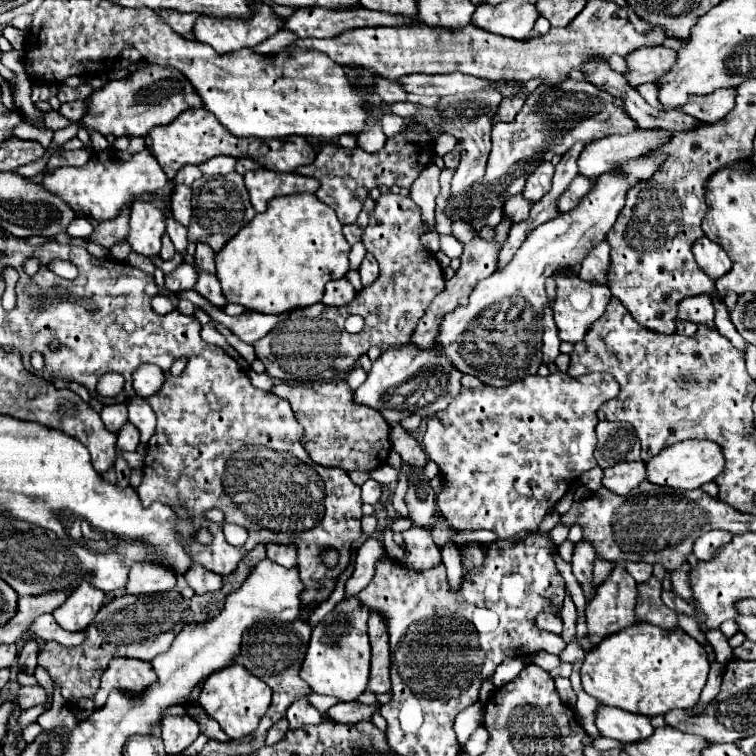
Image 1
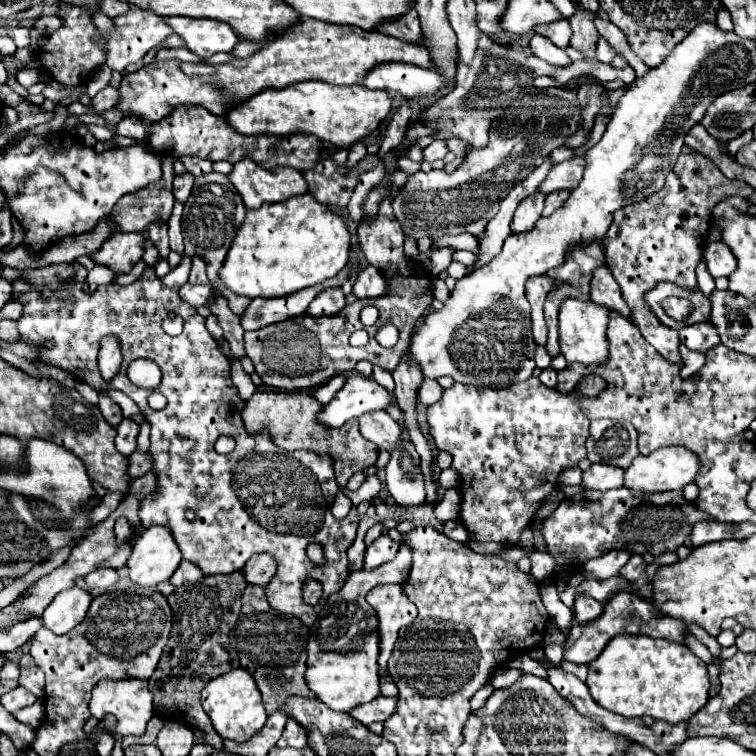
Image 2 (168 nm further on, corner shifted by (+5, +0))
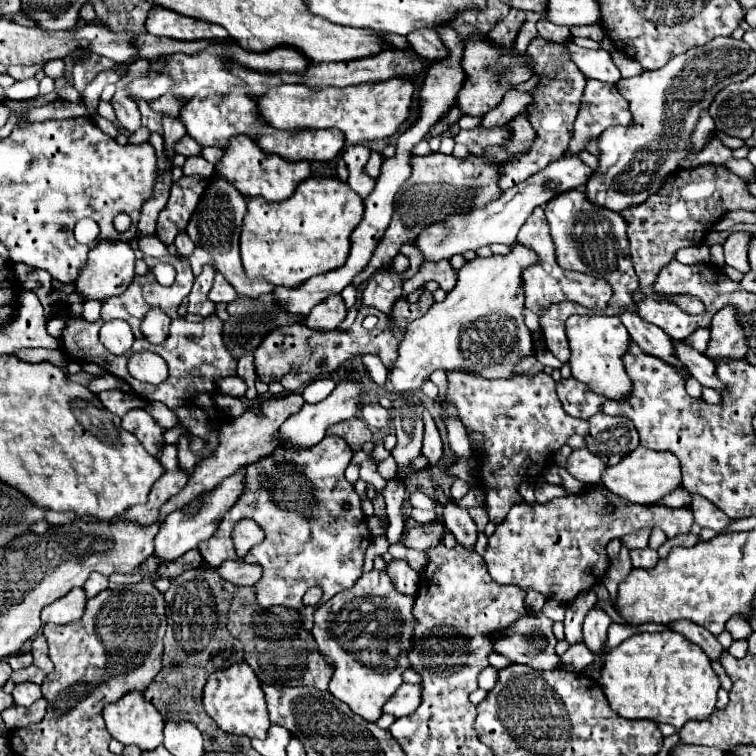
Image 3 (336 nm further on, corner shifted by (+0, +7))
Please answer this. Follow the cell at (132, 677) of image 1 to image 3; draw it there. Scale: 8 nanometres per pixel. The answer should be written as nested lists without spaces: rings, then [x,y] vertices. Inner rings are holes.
[[[128,691],[116,703],[108,703],[102,715],[108,733],[122,745],[134,743],[142,751],[162,745],[164,719],[140,691]]]

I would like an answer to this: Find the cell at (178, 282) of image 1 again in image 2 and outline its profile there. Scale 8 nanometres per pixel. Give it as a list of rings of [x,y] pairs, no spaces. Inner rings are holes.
[[[185,284],[185,286],[179,290],[179,296],[181,296],[187,304],[199,308],[199,306],[207,306],[209,302],[213,302],[213,292],[215,292],[215,290],[213,290],[213,286],[209,286],[209,284],[205,284],[205,286]]]

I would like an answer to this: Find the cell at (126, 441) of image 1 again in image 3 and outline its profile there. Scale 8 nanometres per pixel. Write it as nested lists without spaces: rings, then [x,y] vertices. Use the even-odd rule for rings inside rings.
[[[132,409],[122,417],[122,429],[136,435],[136,439],[146,447],[150,455],[158,455],[162,449],[164,429],[154,423],[154,419],[144,409]]]

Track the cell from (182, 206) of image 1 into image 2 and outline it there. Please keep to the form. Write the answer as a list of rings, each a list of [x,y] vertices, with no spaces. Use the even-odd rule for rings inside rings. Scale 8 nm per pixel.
[[[181,174],[181,176],[175,176],[173,180],[173,194],[179,202],[185,202],[193,190],[193,184],[195,184],[195,178],[193,174]]]

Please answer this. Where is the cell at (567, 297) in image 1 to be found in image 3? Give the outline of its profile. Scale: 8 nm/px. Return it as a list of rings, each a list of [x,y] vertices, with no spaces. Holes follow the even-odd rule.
[[[572,315],[566,321],[566,333],[570,341],[570,367],[578,381],[586,381],[592,391],[602,393],[610,399],[626,397],[630,393],[630,379],[622,365],[622,355],[630,343],[630,335],[618,317],[606,315]]]

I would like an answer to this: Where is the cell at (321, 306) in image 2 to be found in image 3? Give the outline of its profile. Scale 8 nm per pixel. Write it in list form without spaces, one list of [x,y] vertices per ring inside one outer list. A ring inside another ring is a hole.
[[[332,295],[318,303],[306,317],[306,325],[312,329],[336,329],[346,319],[346,303],[340,295]]]

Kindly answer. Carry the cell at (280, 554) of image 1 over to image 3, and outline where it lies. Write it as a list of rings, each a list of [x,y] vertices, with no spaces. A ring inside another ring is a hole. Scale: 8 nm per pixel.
[[[226,561],[218,567],[218,573],[224,579],[230,579],[234,585],[256,585],[262,577],[262,567],[246,561]]]

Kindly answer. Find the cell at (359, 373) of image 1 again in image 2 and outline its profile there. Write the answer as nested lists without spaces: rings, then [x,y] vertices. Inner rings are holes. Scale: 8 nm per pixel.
[[[333,376],[329,382],[325,382],[325,386],[315,388],[313,396],[317,398],[317,402],[327,404],[327,402],[337,394],[337,390],[341,390],[343,384],[345,384],[345,376]]]

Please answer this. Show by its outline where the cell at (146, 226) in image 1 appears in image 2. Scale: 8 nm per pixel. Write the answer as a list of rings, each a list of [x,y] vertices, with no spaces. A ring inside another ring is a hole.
[[[139,232],[131,234],[113,234],[107,238],[101,248],[91,254],[91,260],[97,266],[107,266],[115,274],[127,274],[143,256],[143,236]]]

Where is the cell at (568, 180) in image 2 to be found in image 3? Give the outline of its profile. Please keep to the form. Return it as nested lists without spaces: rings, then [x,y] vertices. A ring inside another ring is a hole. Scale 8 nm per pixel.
[[[564,155],[562,159],[554,161],[550,167],[546,167],[540,173],[526,179],[526,183],[520,183],[518,187],[512,187],[512,189],[504,191],[502,199],[496,199],[494,203],[490,203],[490,207],[486,207],[482,211],[472,211],[470,215],[450,215],[442,223],[428,225],[418,235],[416,243],[418,243],[418,247],[420,247],[426,261],[450,259],[456,253],[464,253],[464,251],[470,251],[470,249],[474,251],[478,247],[492,245],[492,243],[512,245],[516,241],[518,229],[530,217],[530,213],[536,205],[548,203],[554,195],[560,195],[562,191],[582,187],[590,175],[592,175],[592,169],[586,163],[582,163],[580,157]]]

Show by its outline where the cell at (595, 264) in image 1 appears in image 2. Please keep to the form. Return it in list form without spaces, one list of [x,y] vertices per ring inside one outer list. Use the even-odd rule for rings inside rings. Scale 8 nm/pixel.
[[[597,268],[595,270],[591,286],[593,286],[591,300],[597,302],[597,306],[605,306],[607,310],[629,318],[629,306],[621,298],[621,290],[619,290],[615,278],[611,276],[611,272],[607,268]]]

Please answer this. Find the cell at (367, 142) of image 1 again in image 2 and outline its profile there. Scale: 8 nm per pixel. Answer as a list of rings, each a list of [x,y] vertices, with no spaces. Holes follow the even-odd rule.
[[[357,142],[349,148],[349,156],[347,156],[347,162],[345,162],[345,168],[355,168],[357,162],[361,162],[365,158],[367,150],[365,150],[365,144],[363,142]]]

